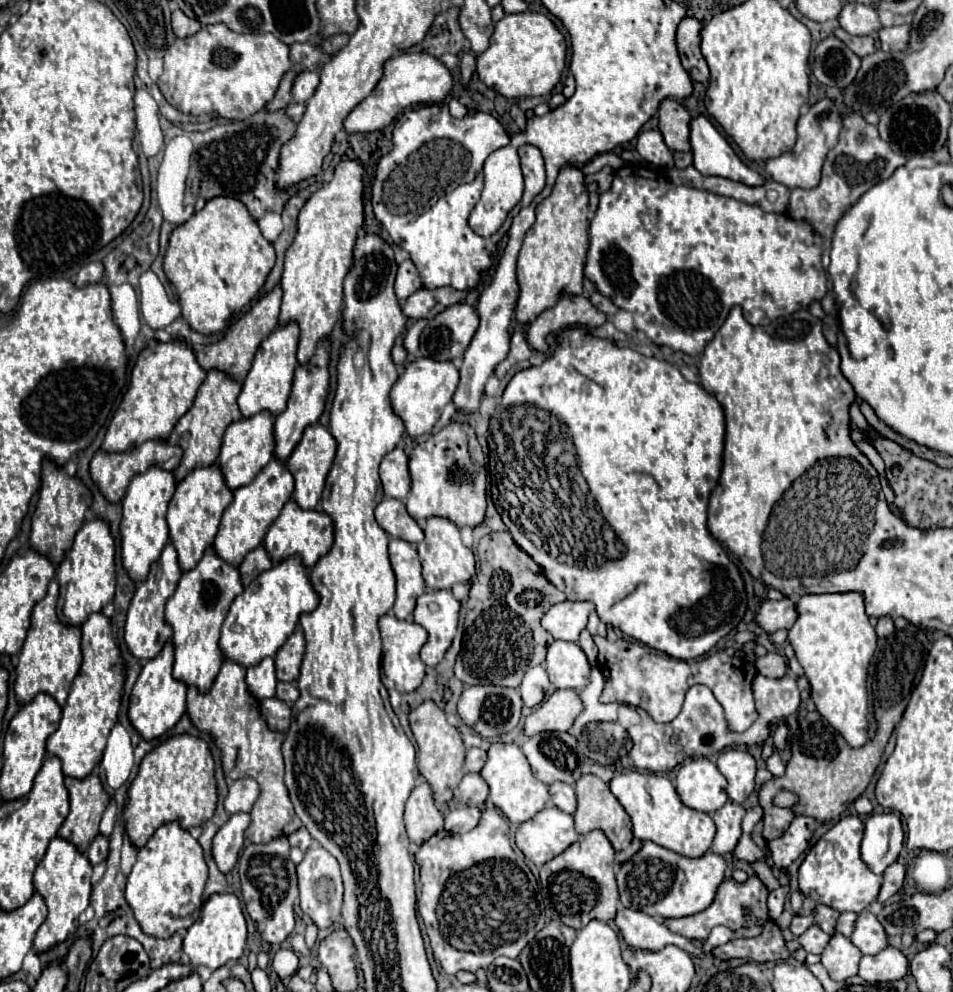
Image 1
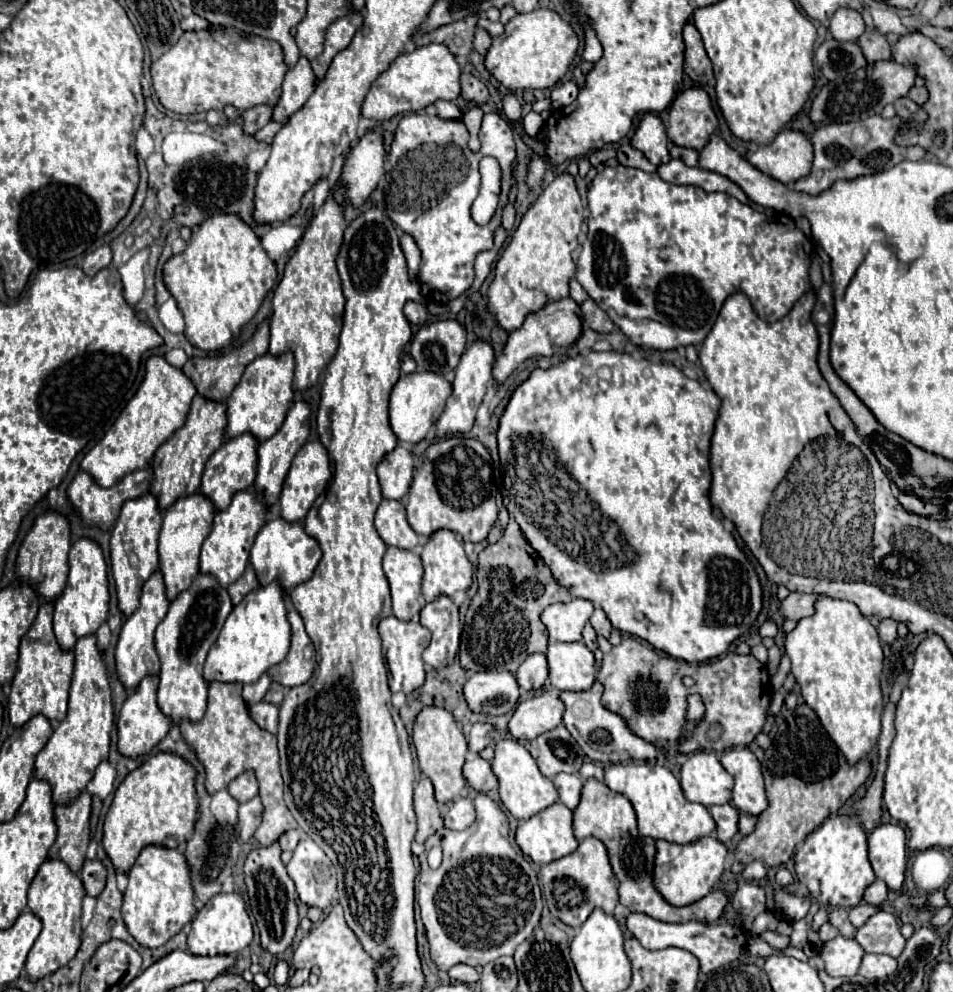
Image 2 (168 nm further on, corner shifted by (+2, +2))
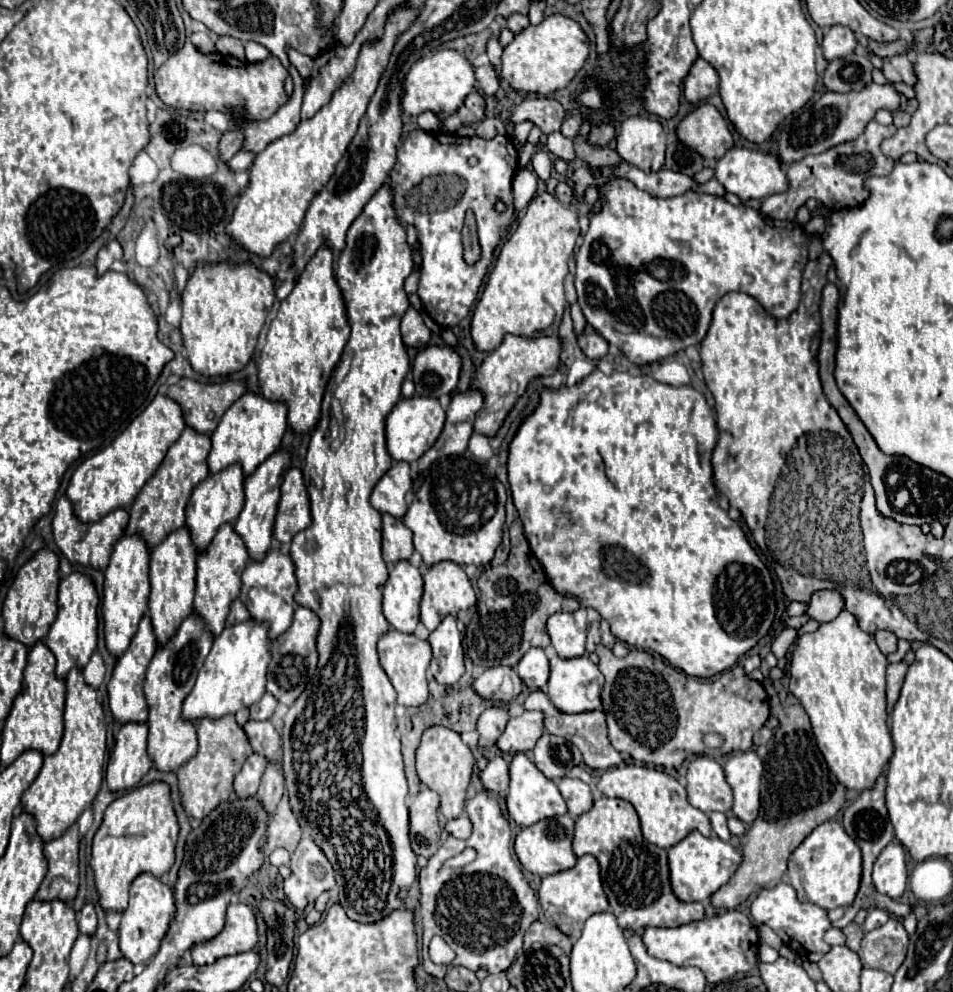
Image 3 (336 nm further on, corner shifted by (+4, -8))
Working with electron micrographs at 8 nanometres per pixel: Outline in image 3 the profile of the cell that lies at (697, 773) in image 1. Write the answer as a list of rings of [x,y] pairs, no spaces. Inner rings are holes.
[[[699,756],[687,770],[689,804],[705,814],[727,812],[733,806],[733,792],[725,780],[723,768],[709,756]]]

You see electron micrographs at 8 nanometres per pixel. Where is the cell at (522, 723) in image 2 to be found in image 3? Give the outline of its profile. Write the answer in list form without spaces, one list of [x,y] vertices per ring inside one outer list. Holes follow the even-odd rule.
[[[525,710],[507,722],[505,732],[499,736],[497,746],[501,752],[517,754],[533,750],[535,742],[545,732],[545,714],[539,710]]]

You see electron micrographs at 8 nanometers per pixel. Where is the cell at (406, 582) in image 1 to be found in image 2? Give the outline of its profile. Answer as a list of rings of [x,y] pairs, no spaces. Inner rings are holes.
[[[389,546],[383,556],[383,572],[391,588],[393,614],[399,620],[411,620],[425,604],[421,598],[421,558],[411,550]]]

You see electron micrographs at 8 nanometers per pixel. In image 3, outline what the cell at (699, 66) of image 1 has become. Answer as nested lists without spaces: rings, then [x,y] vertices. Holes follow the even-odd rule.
[[[697,58],[683,82],[683,94],[691,104],[697,104],[711,94],[715,94],[719,88],[719,76],[715,68],[705,62],[703,58]]]

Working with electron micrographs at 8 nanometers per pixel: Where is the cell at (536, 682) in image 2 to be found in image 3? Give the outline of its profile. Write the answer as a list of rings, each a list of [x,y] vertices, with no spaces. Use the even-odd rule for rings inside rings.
[[[529,650],[517,664],[517,674],[529,690],[543,690],[549,680],[549,662],[545,650]]]

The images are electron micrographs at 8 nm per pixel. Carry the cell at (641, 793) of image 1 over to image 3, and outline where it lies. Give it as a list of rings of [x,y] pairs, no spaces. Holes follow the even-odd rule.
[[[621,764],[603,772],[597,788],[609,798],[623,798],[631,802],[635,812],[639,814],[643,838],[659,848],[671,848],[679,844],[693,830],[699,830],[703,836],[711,836],[711,824],[707,814],[693,808],[687,802],[685,788],[665,772],[657,772],[633,764]]]

